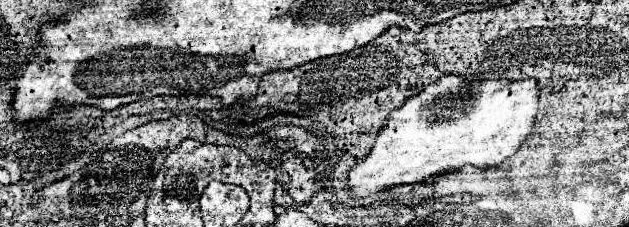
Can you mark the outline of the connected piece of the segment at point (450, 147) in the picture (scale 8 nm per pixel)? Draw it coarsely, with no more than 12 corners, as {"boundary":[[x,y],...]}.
{"boundary":[[484,80],[390,114],[354,196],[496,166],[538,112],[538,86]]}

